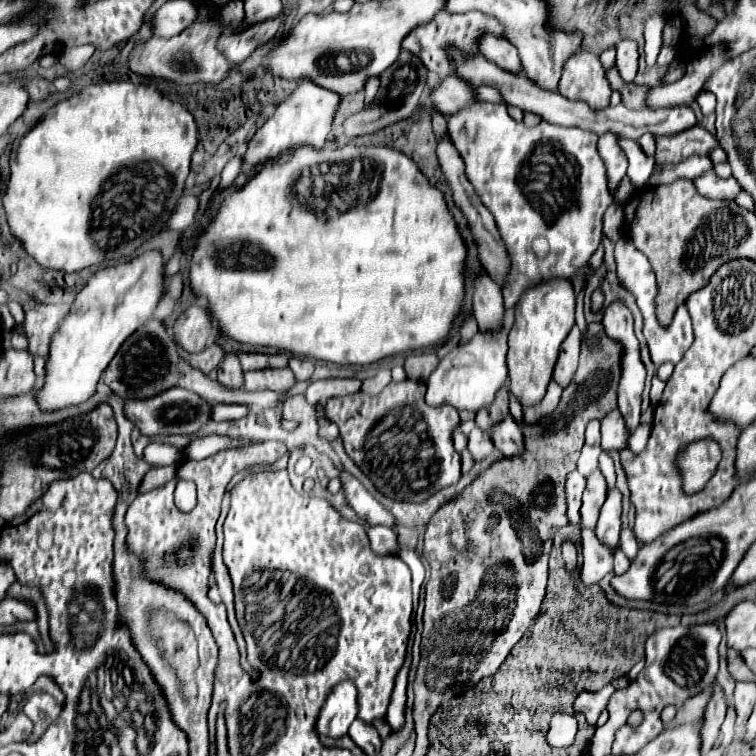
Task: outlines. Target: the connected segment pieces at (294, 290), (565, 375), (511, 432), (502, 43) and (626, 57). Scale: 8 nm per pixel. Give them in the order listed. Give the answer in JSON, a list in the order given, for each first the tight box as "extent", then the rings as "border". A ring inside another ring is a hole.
[{"extent":[188,146,466,364],"border":[[[301,146],[286,155],[266,162],[260,172],[256,172],[240,190],[228,194],[210,222],[202,228],[200,236],[190,242],[188,250],[188,274],[190,274],[190,290],[196,298],[206,298],[206,310],[218,326],[220,336],[230,338],[238,344],[262,346],[284,350],[332,364],[372,364],[386,356],[412,352],[430,348],[446,340],[452,330],[452,324],[460,312],[464,298],[464,254],[466,248],[450,216],[442,194],[428,184],[424,174],[416,168],[414,160],[408,156],[386,148],[386,146],[370,146],[350,156],[350,146],[338,150],[316,150],[310,146]]]},{"extent":[554,326,582,388],"border":[[[574,326],[568,334],[568,338],[562,342],[562,348],[560,348],[560,356],[558,356],[558,362],[556,362],[556,368],[554,368],[554,380],[566,388],[566,384],[570,384],[576,368],[578,368],[578,354],[580,354],[580,336],[582,332],[578,330],[578,326]]]},{"extent":[490,416,522,456],"border":[[[506,416],[498,426],[490,430],[494,446],[504,456],[514,456],[522,450],[522,428],[516,424],[512,416]]]},{"extent":[482,36,522,72],"border":[[[486,36],[486,40],[482,40],[482,56],[506,72],[522,72],[518,50],[508,40],[490,40],[490,36]]]},{"extent":[616,40,638,82],"border":[[[632,40],[616,42],[616,68],[624,82],[632,82],[638,72],[638,46]]]}]

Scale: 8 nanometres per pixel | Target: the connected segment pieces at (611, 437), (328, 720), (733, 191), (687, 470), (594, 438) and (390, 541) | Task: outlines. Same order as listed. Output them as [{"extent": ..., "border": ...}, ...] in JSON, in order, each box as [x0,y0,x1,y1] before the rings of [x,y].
[{"extent":[602,410,630,450],"border":[[[612,410],[606,420],[602,420],[602,450],[622,450],[626,448],[630,432],[626,428],[626,422],[622,420],[622,414],[618,410]]]},{"extent":[316,680,358,738],"border":[[[344,680],[330,690],[326,702],[322,704],[316,718],[316,732],[330,738],[342,738],[348,734],[348,728],[356,720],[356,716],[358,690],[352,680]]]},{"extent":[694,170,740,200],"border":[[[708,170],[702,176],[698,176],[694,180],[694,188],[698,190],[698,194],[706,198],[726,198],[726,200],[732,200],[740,192],[738,182],[734,178],[726,178],[726,180],[718,178],[714,170]]]},{"extent":[677,438,720,494],"border":[[[712,438],[690,442],[678,452],[677,467],[682,476],[684,494],[696,494],[704,490],[706,482],[714,476],[720,462],[720,446]]]},{"extent":[586,420,600,446],"border":[[[591,420],[586,428],[586,444],[590,446],[600,446],[600,422]]]},{"extent":[368,526,396,554],"border":[[[372,526],[372,528],[368,530],[368,538],[370,538],[372,550],[374,550],[376,554],[394,554],[396,534],[390,532],[390,528]]]}]

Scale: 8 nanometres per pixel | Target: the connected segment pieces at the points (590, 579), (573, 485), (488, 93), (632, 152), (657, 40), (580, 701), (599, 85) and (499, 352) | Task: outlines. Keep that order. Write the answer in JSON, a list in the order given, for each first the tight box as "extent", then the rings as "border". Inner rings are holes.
[{"extent":[582,528,616,586],"border":[[[582,528],[582,582],[584,586],[598,584],[606,574],[612,572],[612,562],[614,562],[614,552],[616,548],[610,548],[602,544],[594,530]]]},{"extent":[566,470,586,524],"border":[[[574,470],[566,476],[566,506],[568,506],[568,520],[570,524],[578,524],[580,520],[580,504],[582,504],[582,492],[586,488],[586,478]]]},{"extent":[474,86,502,102],"border":[[[476,86],[474,96],[478,102],[502,102],[502,98],[498,96],[498,90],[490,86]]]},{"extent":[618,138,654,188],"border":[[[618,138],[618,146],[622,148],[624,156],[628,158],[628,180],[634,188],[644,188],[652,168],[654,168],[654,158],[646,156],[638,144],[634,140],[626,140],[626,138]]]},{"extent":[644,14,666,66],"border":[[[652,14],[644,18],[644,56],[646,56],[646,64],[654,66],[660,46],[662,46],[662,30],[666,26],[666,18],[662,18],[660,14]]]},{"extent":[574,684,614,726],"border":[[[608,684],[600,692],[594,692],[594,694],[590,694],[590,692],[578,694],[578,698],[574,702],[574,712],[584,714],[586,716],[586,722],[590,726],[596,726],[596,720],[598,720],[600,712],[606,708],[612,692],[614,692],[614,686]]]},{"extent":[560,50,612,110],"border":[[[586,50],[572,54],[562,68],[560,94],[568,100],[584,100],[594,110],[606,108],[612,90],[598,56]]]},{"extent":[426,306,515,412],"border":[[[515,306],[504,312],[502,324],[494,332],[478,330],[466,344],[456,346],[450,354],[446,354],[438,368],[428,376],[426,386],[426,404],[440,406],[450,404],[458,410],[476,412],[478,408],[490,404],[498,392],[498,388],[506,386],[508,382],[508,368],[506,368],[506,352],[508,352],[508,332],[514,323]]]}]

